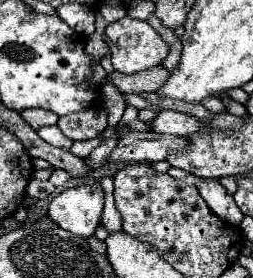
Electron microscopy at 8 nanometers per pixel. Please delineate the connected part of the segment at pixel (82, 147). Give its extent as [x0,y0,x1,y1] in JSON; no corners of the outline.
[71,137,101,159]

